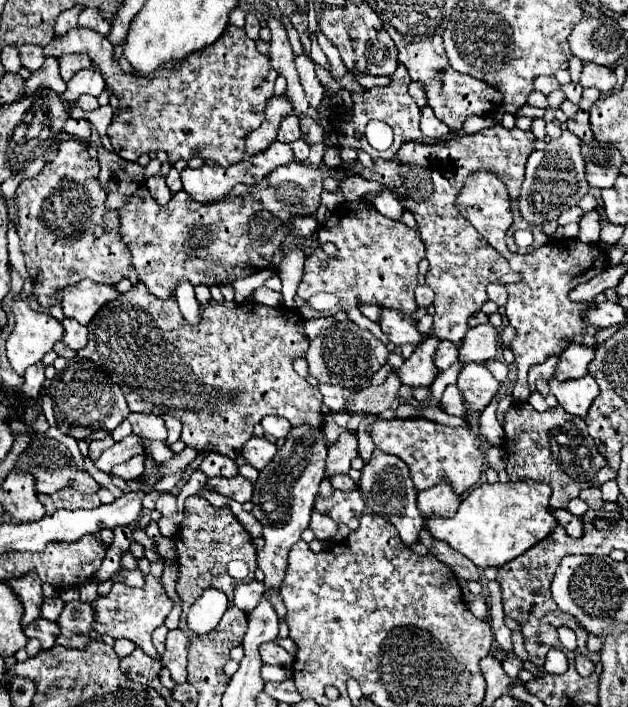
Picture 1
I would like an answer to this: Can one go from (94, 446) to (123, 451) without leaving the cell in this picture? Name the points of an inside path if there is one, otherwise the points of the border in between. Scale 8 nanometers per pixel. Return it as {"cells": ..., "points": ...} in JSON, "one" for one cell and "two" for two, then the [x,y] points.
{"cells":"two","points":[[95,462],[97,459],[99,459],[99,457],[101,457],[101,455],[107,449],[110,449],[116,442]]}

